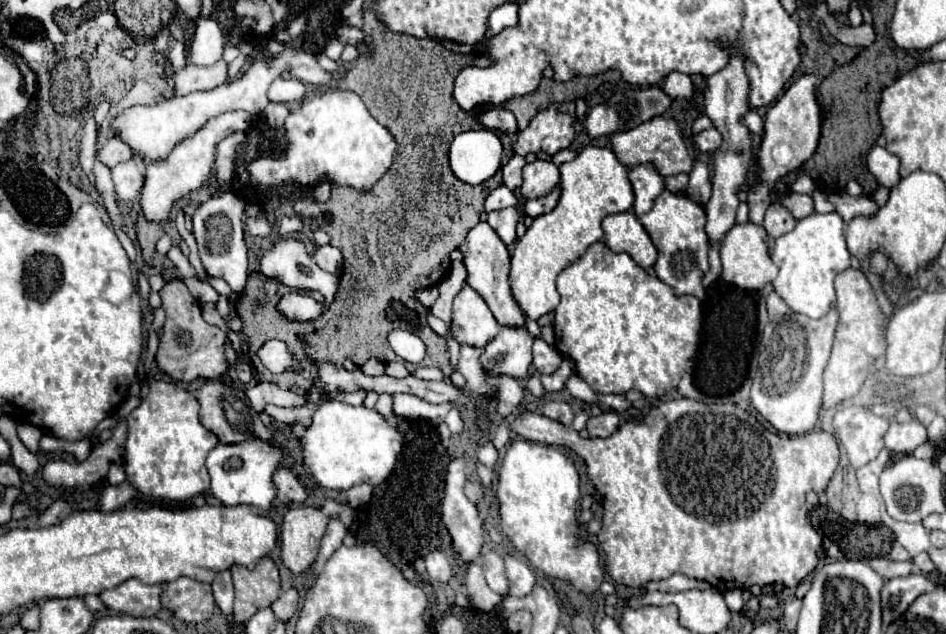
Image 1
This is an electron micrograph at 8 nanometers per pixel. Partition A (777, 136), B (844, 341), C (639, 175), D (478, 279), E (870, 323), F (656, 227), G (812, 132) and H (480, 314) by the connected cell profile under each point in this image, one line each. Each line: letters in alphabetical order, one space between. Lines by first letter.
A G
B E
C
D
F
H

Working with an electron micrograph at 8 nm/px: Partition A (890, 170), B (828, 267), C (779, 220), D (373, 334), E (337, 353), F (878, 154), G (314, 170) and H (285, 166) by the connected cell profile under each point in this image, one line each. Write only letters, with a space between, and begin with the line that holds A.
A F
B
C
D E
G H

